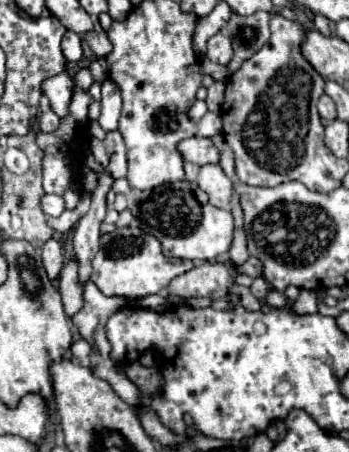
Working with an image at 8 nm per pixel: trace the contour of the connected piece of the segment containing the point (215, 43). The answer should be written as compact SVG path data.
M216 33L214 37L210 37L206 57L210 61L214 61L214 63L226 65L232 59L232 43L230 43L230 37L226 33Z

